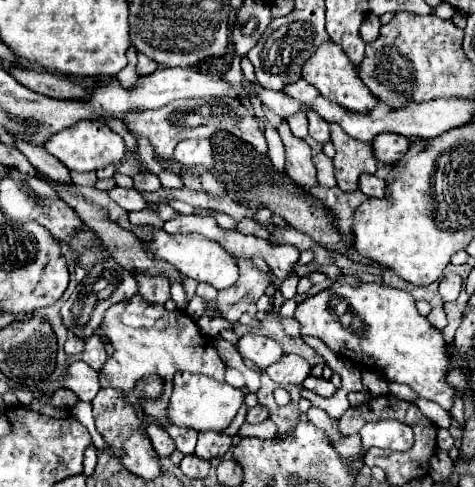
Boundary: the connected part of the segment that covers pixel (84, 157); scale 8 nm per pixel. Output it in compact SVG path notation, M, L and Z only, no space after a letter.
M80 120L80 124L74 124L72 128L66 128L64 132L52 136L52 140L44 144L44 148L52 156L56 156L68 170L76 170L76 172L100 170L106 168L108 164L122 162L126 156L126 144L122 136L112 132L112 128L108 128L102 120Z

